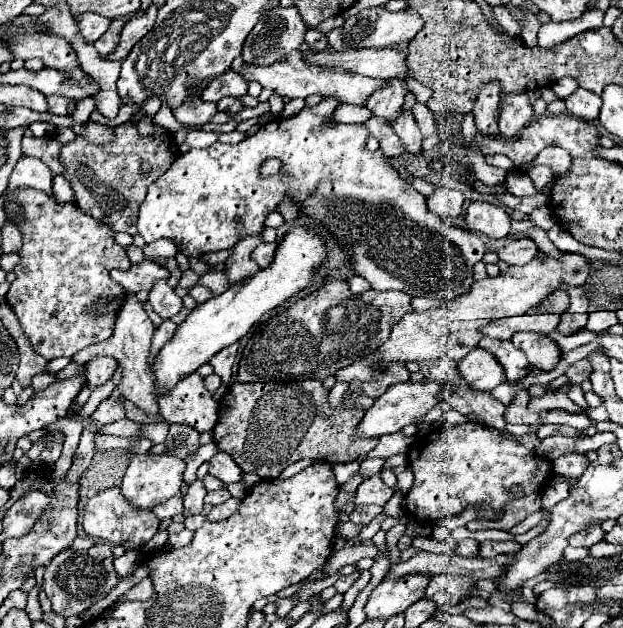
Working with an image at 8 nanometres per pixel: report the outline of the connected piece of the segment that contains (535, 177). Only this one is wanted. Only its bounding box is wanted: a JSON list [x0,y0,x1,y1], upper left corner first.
[527,166,553,192]

